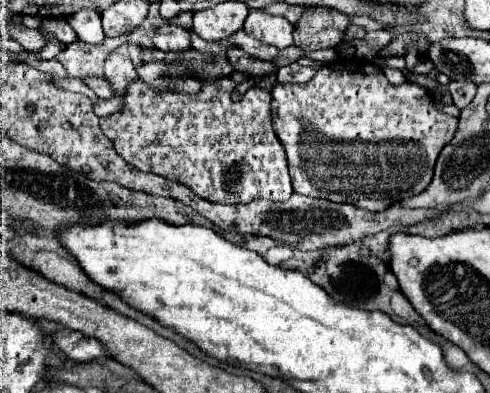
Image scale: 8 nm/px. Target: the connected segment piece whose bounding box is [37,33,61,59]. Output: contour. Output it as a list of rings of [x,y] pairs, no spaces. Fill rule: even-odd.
[[[43,33],[43,35],[45,35],[45,39],[49,39],[49,43],[47,43],[47,47],[37,57],[39,59],[53,59],[61,51],[61,45],[57,43],[57,39],[53,35],[47,35],[47,33]]]

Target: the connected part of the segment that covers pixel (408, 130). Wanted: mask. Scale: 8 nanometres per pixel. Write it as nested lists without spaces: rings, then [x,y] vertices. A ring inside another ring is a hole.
[[[357,59],[355,61],[335,61],[335,63],[329,63],[329,65],[323,65],[315,73],[315,77],[311,81],[303,83],[303,85],[277,83],[271,91],[271,95],[273,95],[271,121],[273,121],[275,135],[281,141],[281,145],[285,147],[285,153],[287,153],[287,163],[289,163],[289,175],[291,175],[291,181],[293,181],[293,189],[297,193],[309,195],[309,197],[321,197],[321,199],[329,199],[329,201],[337,201],[337,203],[353,203],[355,207],[361,207],[361,209],[367,209],[367,211],[383,211],[383,209],[387,209],[389,205],[397,203],[397,201],[419,195],[433,179],[433,167],[435,167],[439,151],[453,139],[455,129],[457,129],[457,119],[443,113],[441,109],[437,109],[435,101],[433,101],[433,97],[429,95],[427,89],[423,89],[417,83],[409,83],[409,81],[395,87],[387,81],[387,77],[381,73],[379,67],[375,67],[373,63],[357,61]]]

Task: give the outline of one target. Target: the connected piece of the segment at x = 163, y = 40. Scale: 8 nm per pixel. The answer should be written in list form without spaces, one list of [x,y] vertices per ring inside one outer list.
[[[165,23],[153,33],[153,45],[161,51],[187,51],[189,45],[189,31],[171,23]]]

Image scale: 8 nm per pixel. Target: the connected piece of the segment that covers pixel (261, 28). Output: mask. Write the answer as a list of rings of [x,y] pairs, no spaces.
[[[251,11],[245,21],[245,31],[259,41],[285,49],[293,45],[293,25],[285,17],[275,17],[265,11]]]

